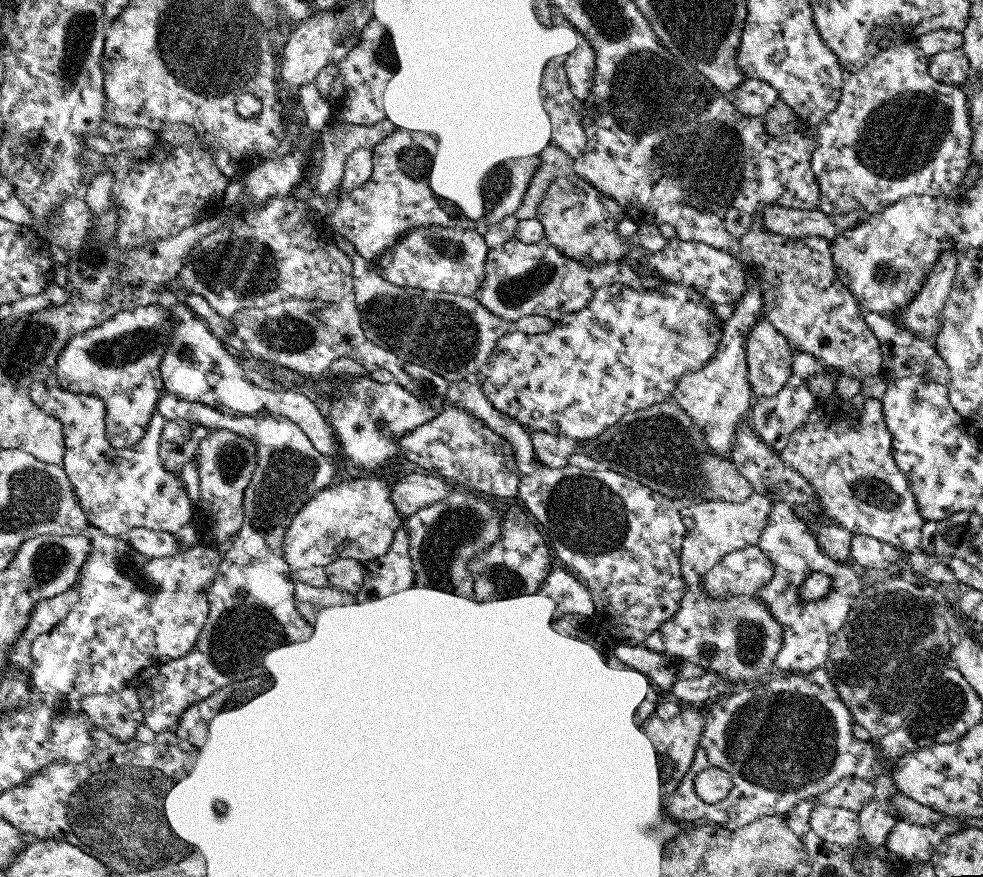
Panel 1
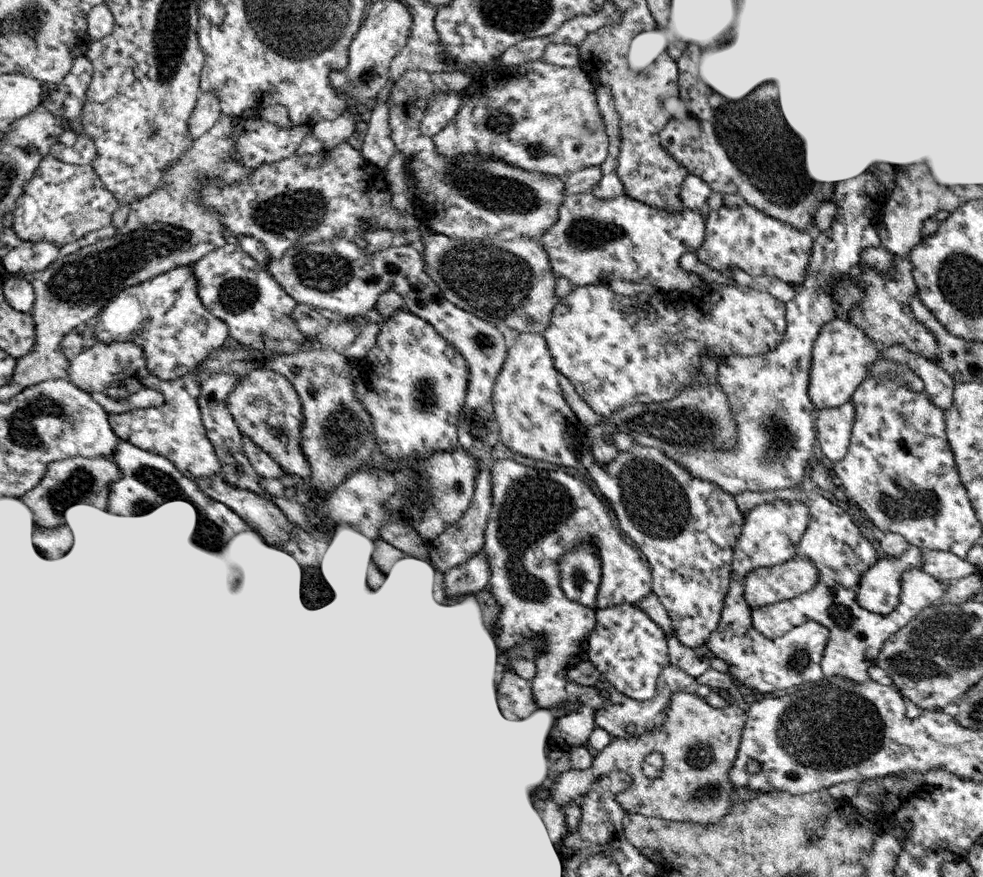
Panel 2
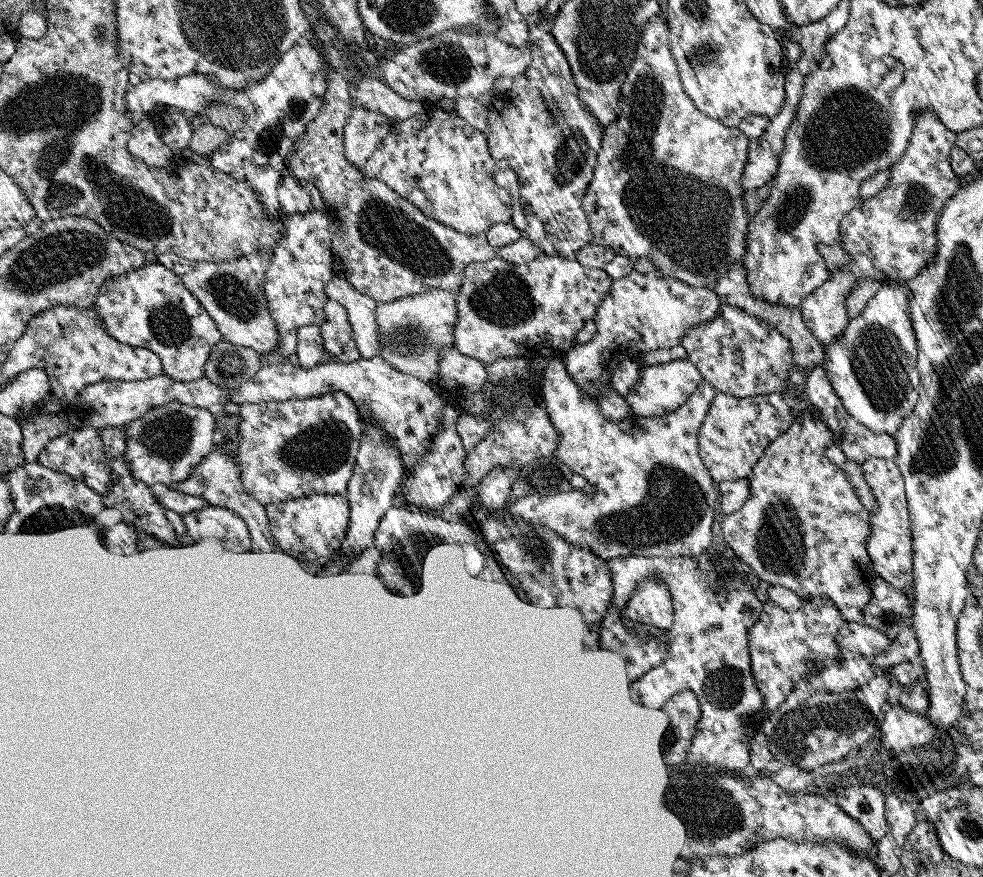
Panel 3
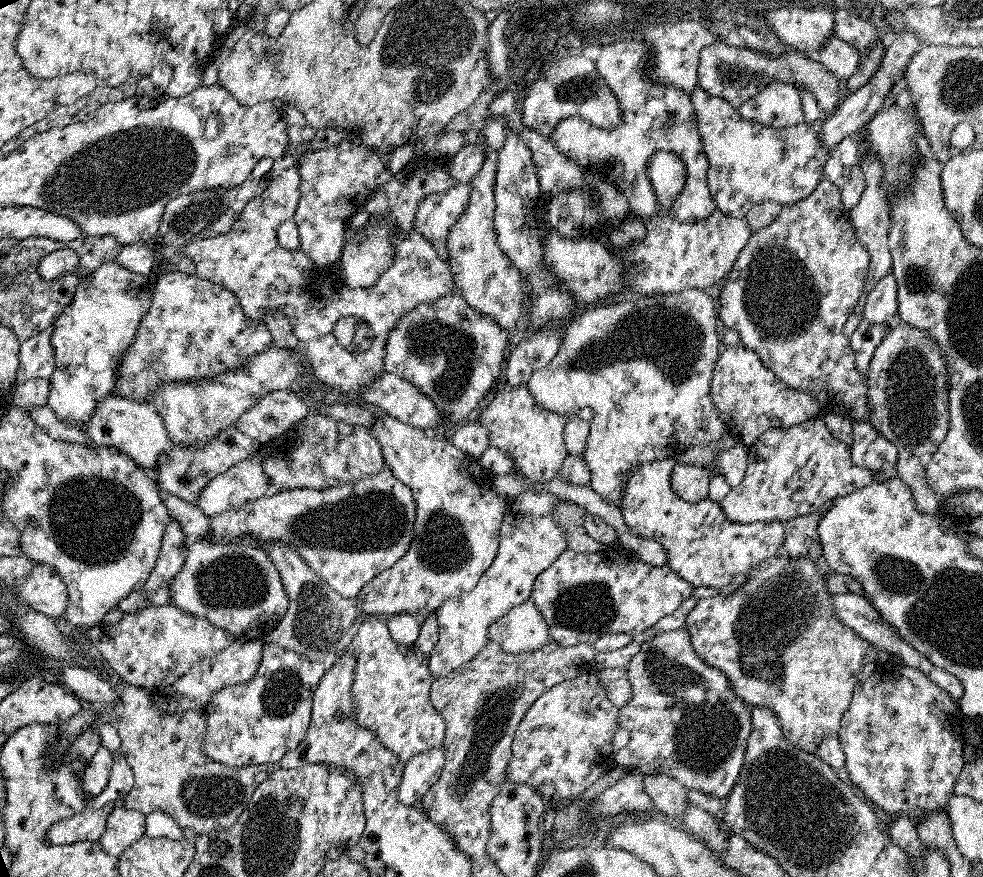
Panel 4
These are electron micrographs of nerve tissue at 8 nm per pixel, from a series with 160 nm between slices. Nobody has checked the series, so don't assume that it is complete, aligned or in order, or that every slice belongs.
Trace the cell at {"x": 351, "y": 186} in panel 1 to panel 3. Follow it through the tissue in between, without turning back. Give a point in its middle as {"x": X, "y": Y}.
{"x": 365, "y": 129}

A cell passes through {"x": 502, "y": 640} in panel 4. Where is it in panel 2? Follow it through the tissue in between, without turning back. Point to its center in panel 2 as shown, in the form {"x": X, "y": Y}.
{"x": 506, "y": 282}

